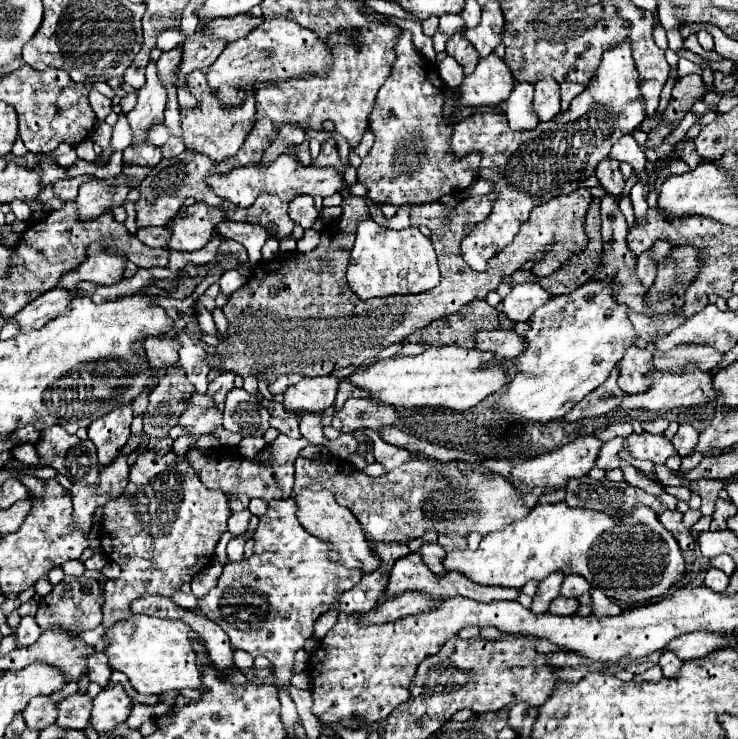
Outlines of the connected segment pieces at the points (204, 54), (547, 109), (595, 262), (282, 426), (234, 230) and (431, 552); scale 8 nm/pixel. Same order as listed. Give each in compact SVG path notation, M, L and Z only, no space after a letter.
M199 22L197 32L187 38L183 42L183 64L181 64L181 72L187 76L197 68L205 68L213 62L213 58L217 58L223 50L225 50L225 42L223 40L209 40L209 36L201 36L201 28L207 22Z
M539 80L535 84L535 110L541 120L553 120L559 108L559 84L555 80Z
M595 198L587 210L585 220L585 232L589 236L587 248L573 256L569 264L565 264L561 270L547 278L537 278L533 272L517 270L511 278L511 286L523 284L523 282L537 282L541 288L551 292L553 296L569 294L589 282L599 270L601 270L601 254L603 254L603 240L601 240L601 214L599 214L599 200Z
M293 415L285 418L285 420L271 416L269 424L271 424L271 428L275 428L279 434L287 434L287 436L293 436L293 438L301 436L301 434L299 434L299 422L297 422L297 418Z
M225 220L217 226L217 232L225 238L231 238L239 244L243 244L249 252L249 260L251 260L251 266L259 264L261 262L261 248L263 244L269 240L269 238L275 238L273 236L273 228L261 228L257 224L245 224L245 222L231 222L231 220Z
M423 544L421 546L421 550L419 550L419 554L423 556L423 562L425 562L425 566L429 566L429 570L431 572L435 572L435 576L445 576L445 568L443 568L443 564L441 564L441 560L445 558L445 550L439 546L439 544Z

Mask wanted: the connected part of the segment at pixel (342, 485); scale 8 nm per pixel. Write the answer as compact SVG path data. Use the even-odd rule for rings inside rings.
M425 454L411 458L379 478L371 478L355 470L353 474L347 474L341 466L337 466L337 484L335 472L331 476L327 470L327 462L297 458L295 492L305 486L311 490L331 490L337 496L337 502L349 508L361 522L369 542L407 544L421 538L427 530L435 530L439 536L469 536L471 532L487 536L489 532L503 530L529 514L529 508L521 504L521 496L517 496L517 490L507 482L507 478L485 466L459 460L435 464L435 460Z

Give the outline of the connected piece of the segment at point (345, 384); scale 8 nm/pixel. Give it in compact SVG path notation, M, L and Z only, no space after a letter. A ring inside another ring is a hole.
M341 380L339 384L339 392L337 392L337 400L335 400L335 408L339 410L343 406L343 402L351 396L357 394L357 388L353 388L353 384L349 384L349 380Z

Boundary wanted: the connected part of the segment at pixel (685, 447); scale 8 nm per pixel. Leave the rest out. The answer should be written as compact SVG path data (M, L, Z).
M681 424L671 442L673 442L673 448L677 450L677 454L681 458L685 458L685 456L689 456L693 452L697 440L699 440L697 430L693 426L689 426L689 424Z

